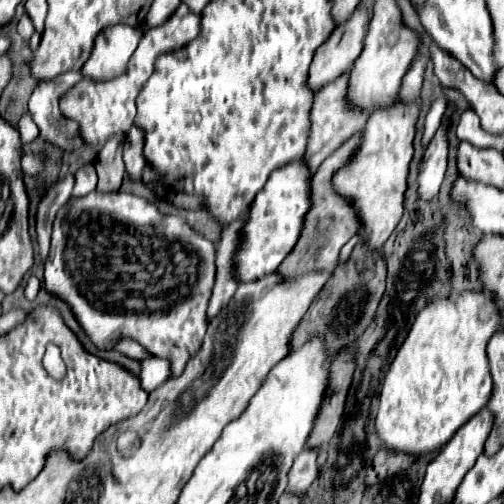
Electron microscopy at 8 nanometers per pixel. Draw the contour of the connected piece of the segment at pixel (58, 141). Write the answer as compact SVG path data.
M81 72L61 74L49 82L37 84L37 88L33 90L29 98L29 112L38 127L38 137L65 151L71 150L71 148L65 148L67 128L73 128L73 124L79 127L75 121L62 116L59 109L59 98L63 96L63 92L73 88L81 78L83 78Z

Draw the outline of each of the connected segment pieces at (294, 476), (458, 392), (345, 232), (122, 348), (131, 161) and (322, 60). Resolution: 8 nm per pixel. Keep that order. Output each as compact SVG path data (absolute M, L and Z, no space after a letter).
M305 448L297 456L289 472L289 486L287 486L289 492L305 492L315 482L315 478L319 476L317 456L319 456L319 448Z
M461 292L459 302L451 298L431 300L431 304L427 304L427 308L419 312L407 340L399 348L383 380L381 406L375 428L385 448L417 456L439 450L471 416L475 416L475 412L487 406L493 390L487 344L491 336L499 330L499 308L491 298L481 296L481 292Z
M361 132L351 136L351 140L343 142L339 150L335 150L315 172L313 180L311 180L311 210L305 218L305 226L299 238L299 244L293 248L293 252L287 256L287 260L283 260L283 264L279 266L279 272L285 276L295 276L295 274L305 274L305 272L313 272L313 270L327 270L333 272L339 260L339 250L347 244L347 240L351 236L355 236L361 228L359 216L351 204L349 198L341 196L335 192L333 188L333 174L347 164L347 160L359 150L361 144Z
M121 340L121 342L119 342L119 352L125 354L125 356L129 356L129 358L135 358L135 360L143 360L143 358L151 356L149 352L145 352L145 348L141 348L141 346L139 346L137 342L133 342L133 340Z
M135 126L127 132L123 160L125 160L125 168L127 168L129 176L133 180L139 180L147 160L143 160L143 132L139 132L139 128L135 128Z
M359 4L355 8L355 12L351 14L351 18L345 20L345 22L341 22L333 30L333 34L329 36L329 40L325 40L317 48L313 64L311 64L311 72L309 72L309 86L311 86L313 92L321 90L325 84L329 84L331 80L339 78L341 74L345 74L345 72L349 72L353 68L355 60L359 58L359 54L363 50L363 40L367 36L367 26L369 26L369 12L367 12L367 8L363 4Z

